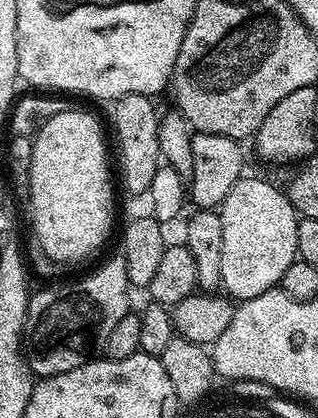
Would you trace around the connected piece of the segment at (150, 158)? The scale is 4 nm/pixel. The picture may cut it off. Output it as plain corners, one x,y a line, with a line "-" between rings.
132,92
131,94
127,94
126,96
119,96
116,100
112,101
111,107
113,108
109,112
109,120
113,123
113,132
117,135
117,156
115,152
115,160
121,163
121,184
126,188
127,191
130,192
133,196
141,196
144,197
146,193
149,191
149,187
151,186
152,180
155,179
155,170
159,167
162,167
163,161
162,156
160,154
159,148
159,111
157,112
157,108
153,105
154,101
150,99
148,96
144,96
143,94
135,94

